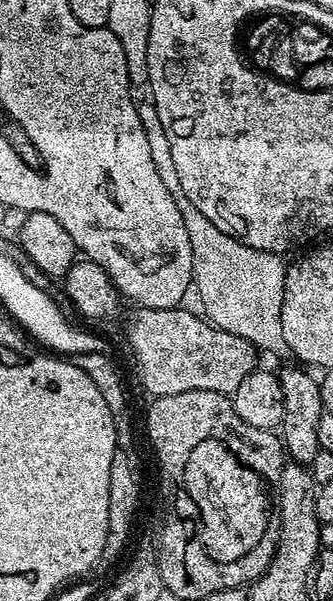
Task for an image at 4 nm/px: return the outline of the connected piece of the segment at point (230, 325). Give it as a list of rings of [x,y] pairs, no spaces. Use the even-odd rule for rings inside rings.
[[[153,103],[139,104],[138,114],[140,123],[144,123],[144,136],[148,138],[148,148],[152,151],[152,163],[156,163],[160,179],[164,179],[164,187],[168,187],[172,199],[176,199],[176,207],[180,207],[184,227],[188,227],[194,272],[192,289],[195,294],[198,292],[205,320],[215,329],[223,329],[232,335],[240,335],[240,339],[248,339],[263,354],[271,353],[274,357],[289,358],[291,351],[282,330],[287,262],[282,262],[285,260],[279,254],[248,247],[232,239],[232,235],[224,235],[224,231],[220,231],[216,223],[204,219],[204,215],[200,215],[200,211],[196,211],[196,207],[192,207],[192,203],[188,203],[188,199],[180,191],[180,179],[172,164],[172,147],[168,147],[168,135],[164,131],[164,123],[160,123],[160,115],[156,115],[156,107]]]

